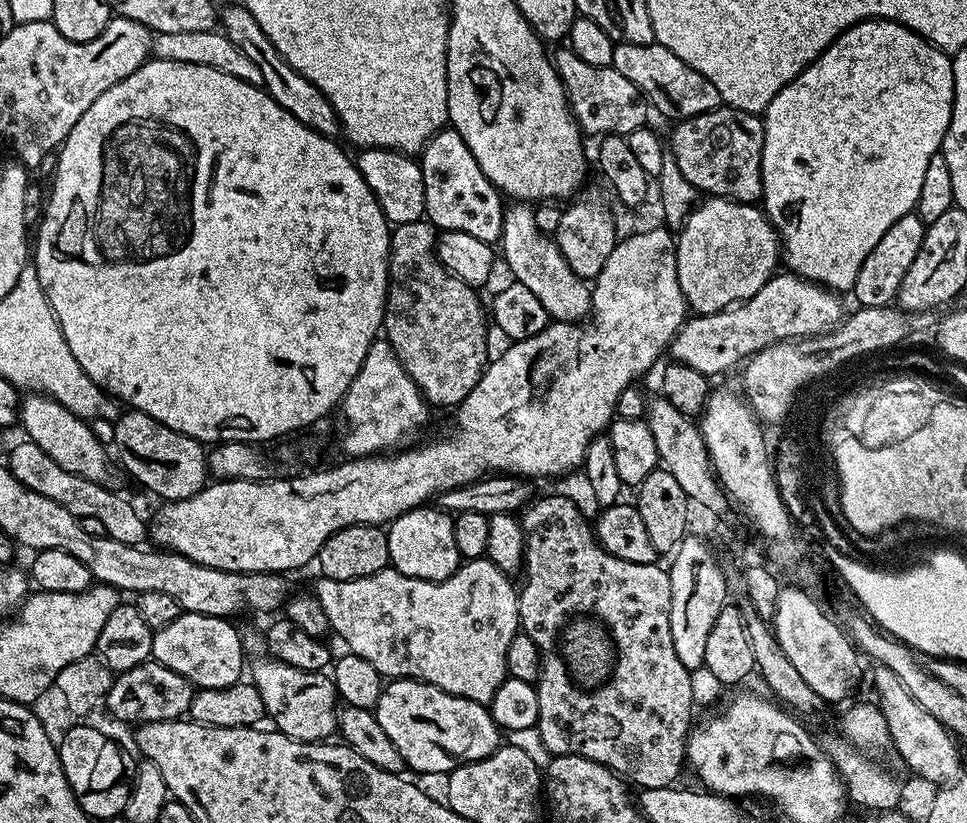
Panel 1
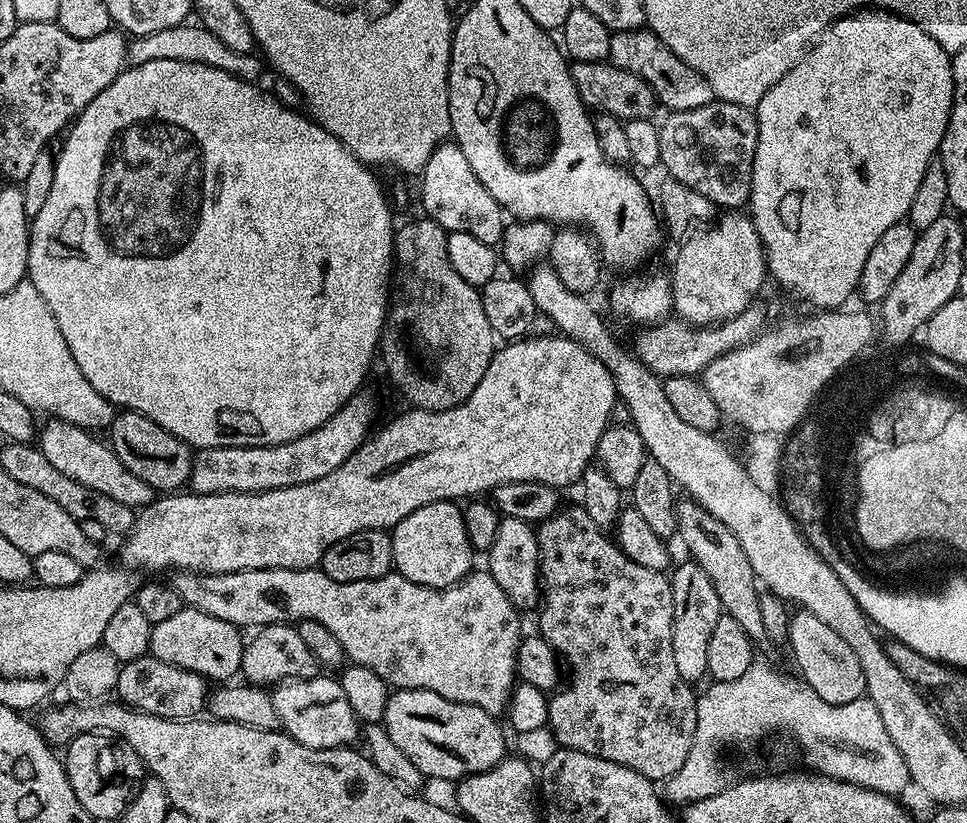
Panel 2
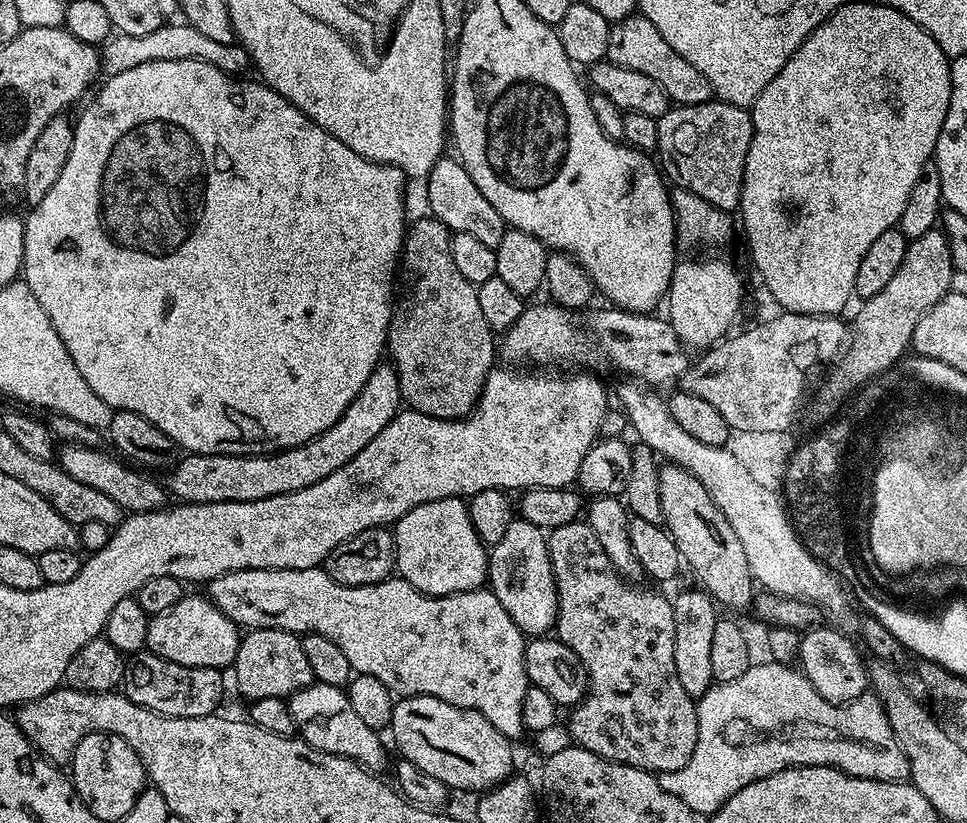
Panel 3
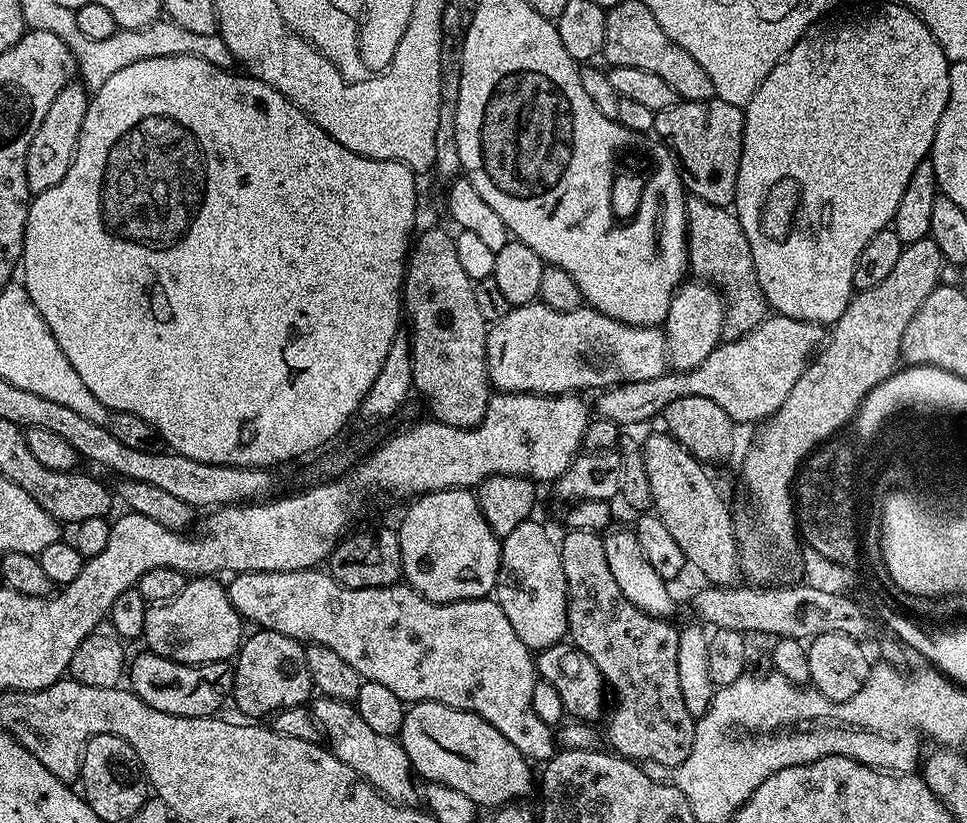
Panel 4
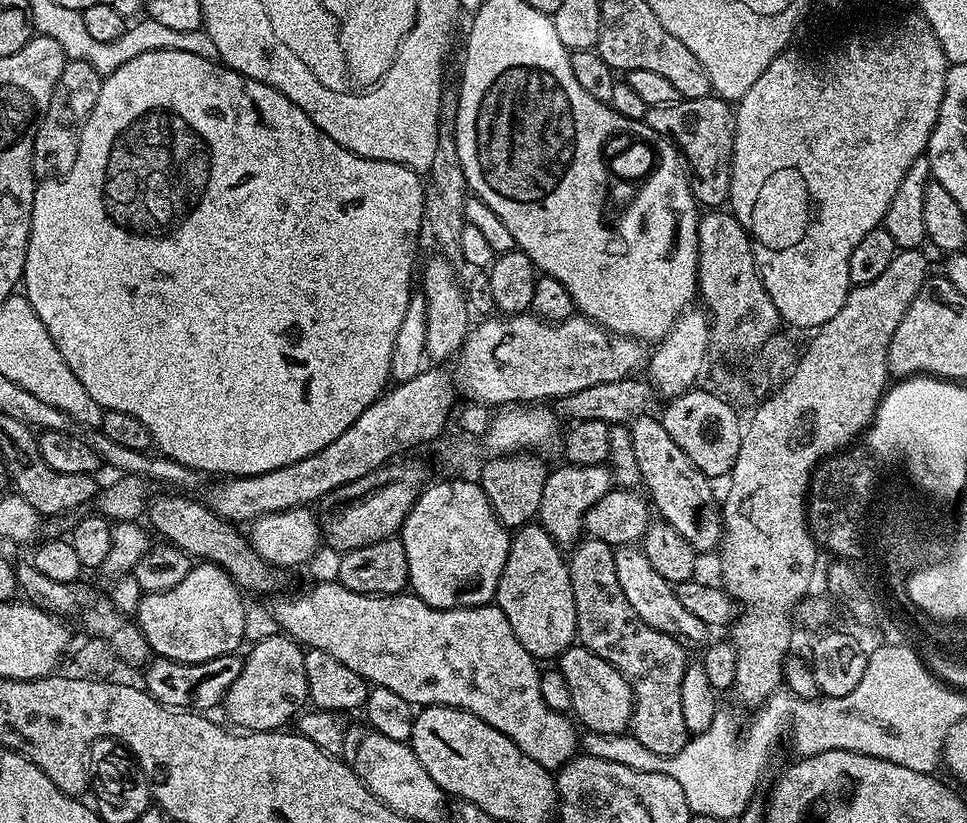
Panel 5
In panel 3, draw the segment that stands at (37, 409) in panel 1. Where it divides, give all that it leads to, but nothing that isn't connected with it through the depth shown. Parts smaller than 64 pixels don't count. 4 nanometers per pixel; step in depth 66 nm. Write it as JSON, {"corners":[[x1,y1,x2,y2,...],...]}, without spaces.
{"corners":[[64,442,58,448,58,463,67,476,85,483,86,486,93,487,94,490,98,490,102,494,106,494,106,498,118,502,118,506,125,513,153,512,165,507,166,488,161,481,159,484,154,477,147,476,144,473,147,471,137,470,131,463,121,459,119,455,113,454,111,451,108,451,109,453,104,451,101,447,87,448,81,444]]}

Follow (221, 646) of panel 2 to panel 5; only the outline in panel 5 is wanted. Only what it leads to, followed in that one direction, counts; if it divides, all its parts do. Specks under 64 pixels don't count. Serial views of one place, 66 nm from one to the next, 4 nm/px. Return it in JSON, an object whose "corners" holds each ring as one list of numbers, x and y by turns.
{"corners":[[207,562,197,563,174,586,174,590,145,592,134,620,157,657,183,664,206,662,210,658,231,656,244,640,244,600,241,589,224,569]]}

